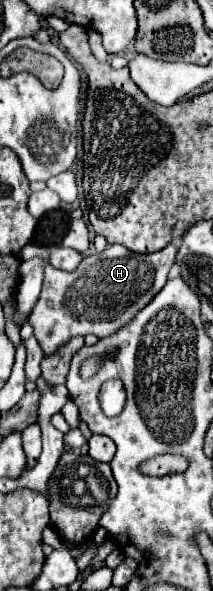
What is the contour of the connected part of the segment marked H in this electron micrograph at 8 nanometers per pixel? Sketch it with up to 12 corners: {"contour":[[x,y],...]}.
{"contour":[[124,245],[46,265],[28,319],[44,357],[94,319],[100,339],[164,287],[178,247]]}

